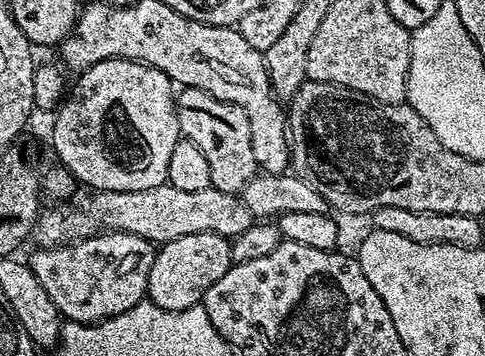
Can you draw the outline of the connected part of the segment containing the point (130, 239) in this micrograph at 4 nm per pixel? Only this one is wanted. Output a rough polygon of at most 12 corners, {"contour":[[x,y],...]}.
{"contour":[[102,231],[27,263],[65,321],[147,297],[154,246]]}

